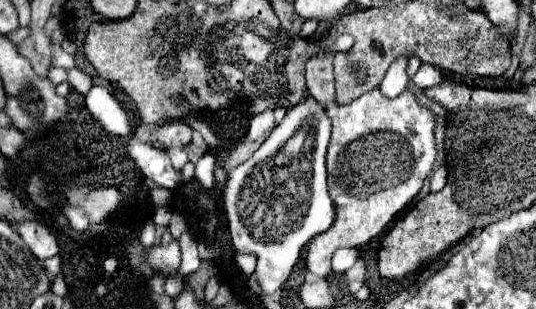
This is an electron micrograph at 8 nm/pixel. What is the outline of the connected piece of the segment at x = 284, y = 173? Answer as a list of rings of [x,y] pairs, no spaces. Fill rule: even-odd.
[[[305,94],[305,100],[287,108],[285,118],[271,130],[267,140],[257,148],[257,152],[237,166],[225,182],[225,214],[229,220],[231,244],[239,254],[257,256],[255,278],[261,286],[261,292],[277,290],[283,286],[299,260],[301,248],[321,232],[325,232],[335,220],[335,208],[327,194],[327,172],[325,172],[325,152],[331,136],[331,120],[325,116],[325,108],[311,96]],[[303,122],[309,122],[315,130],[313,148],[311,148],[311,166],[303,166],[301,172],[283,166],[261,166],[283,148],[283,144],[301,128]],[[259,200],[277,200],[287,212],[259,212]]]

